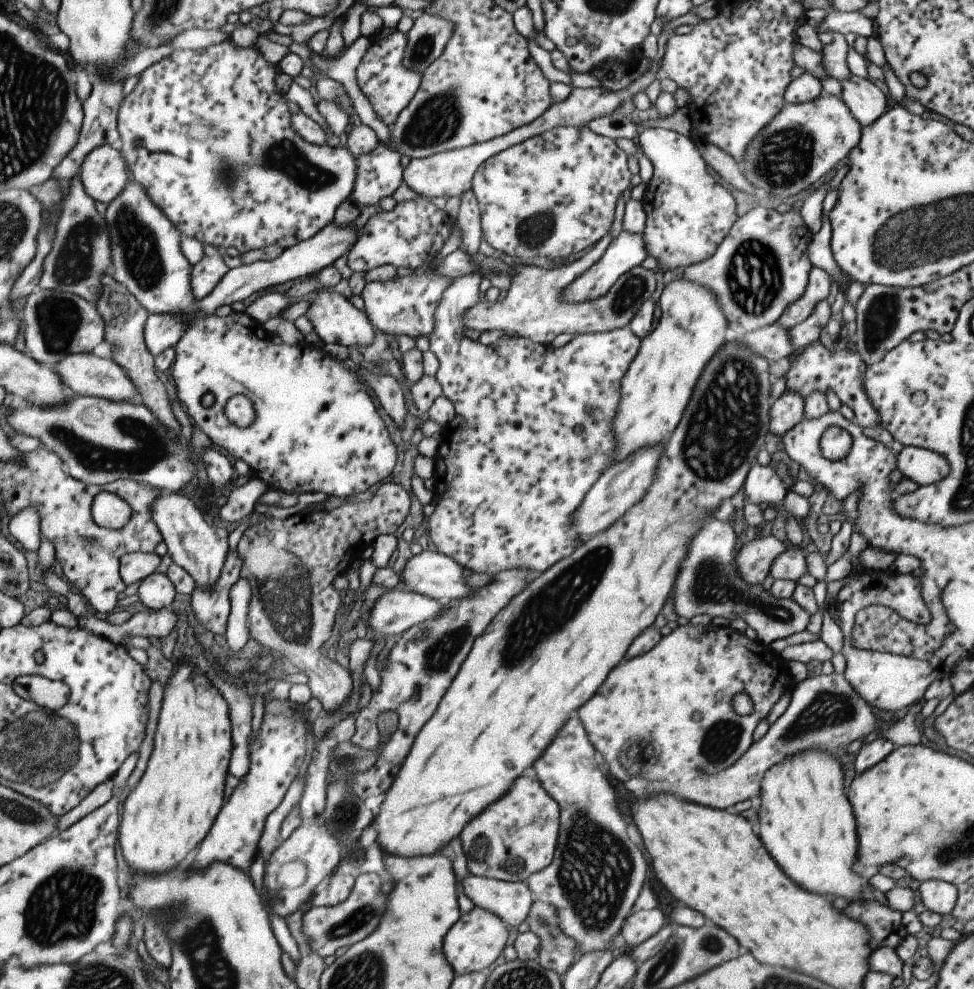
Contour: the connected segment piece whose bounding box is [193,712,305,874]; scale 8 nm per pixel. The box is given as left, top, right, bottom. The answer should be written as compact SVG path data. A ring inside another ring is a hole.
M263 713L258 736L256 738L250 736L248 756L249 772L243 776L241 784L233 790L231 798L221 806L217 818L213 820L211 830L207 832L205 840L199 844L199 852L197 852L197 856L195 856L193 868L199 868L199 870L201 870L201 868L209 866L211 862L221 860L221 862L227 862L227 864L231 864L231 866L235 866L235 868L239 868L239 870L247 874L251 861L258 853L258 840L264 827L264 820L272 810L275 810L275 808L279 806L287 787L291 784L291 781L297 777L299 766L301 766L301 762L303 762L305 752L304 724L305 720L303 719L295 721L292 717L286 717L285 715Z

